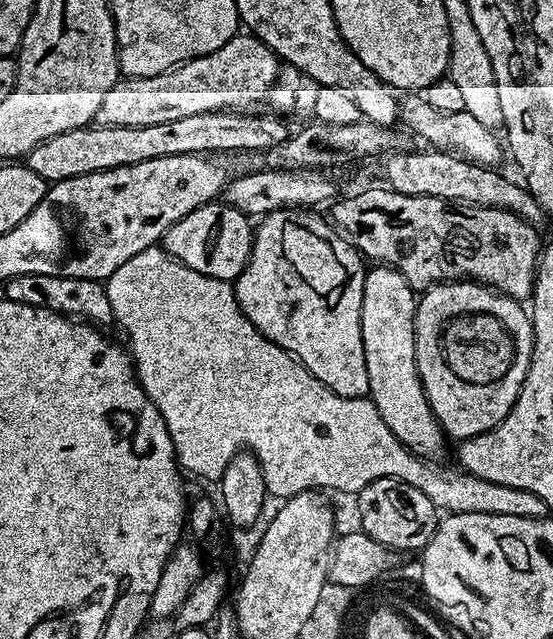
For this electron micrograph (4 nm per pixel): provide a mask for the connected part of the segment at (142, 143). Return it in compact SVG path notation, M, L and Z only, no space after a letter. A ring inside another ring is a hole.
M216 110L203 112L199 116L183 116L183 120L167 120L167 124L147 124L139 128L126 126L99 126L90 124L80 130L63 132L51 140L36 146L30 154L26 154L23 162L31 168L31 172L39 172L46 182L52 184L59 180L67 180L71 176L83 176L91 172L103 172L120 166L139 164L143 160L159 160L159 156L183 156L184 154L200 154L202 156L225 156L221 154L249 154L252 150L264 152L274 150L283 144L287 137L287 129L273 114L249 114L253 112L232 112Z

